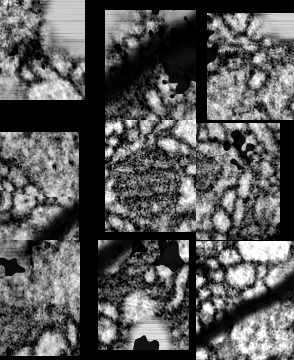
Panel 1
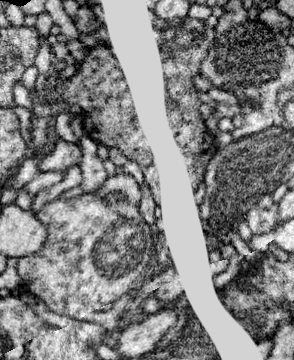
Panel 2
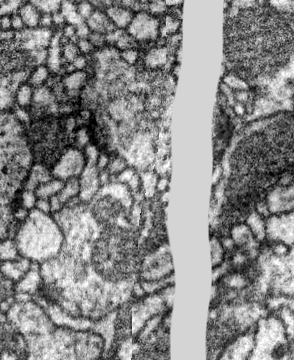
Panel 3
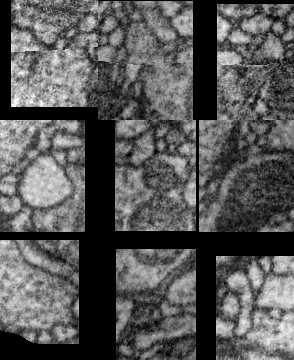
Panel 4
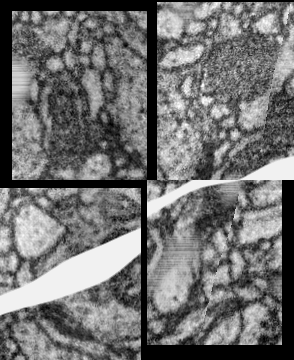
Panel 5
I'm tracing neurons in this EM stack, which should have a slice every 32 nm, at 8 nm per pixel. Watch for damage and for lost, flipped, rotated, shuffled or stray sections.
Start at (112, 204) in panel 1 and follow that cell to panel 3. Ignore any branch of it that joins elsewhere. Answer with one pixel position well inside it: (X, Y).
(263, 47)

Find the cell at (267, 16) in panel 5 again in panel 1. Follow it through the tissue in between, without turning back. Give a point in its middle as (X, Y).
(167, 143)

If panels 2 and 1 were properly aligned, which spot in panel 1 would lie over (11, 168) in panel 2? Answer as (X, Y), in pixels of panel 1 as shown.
(42, 30)

